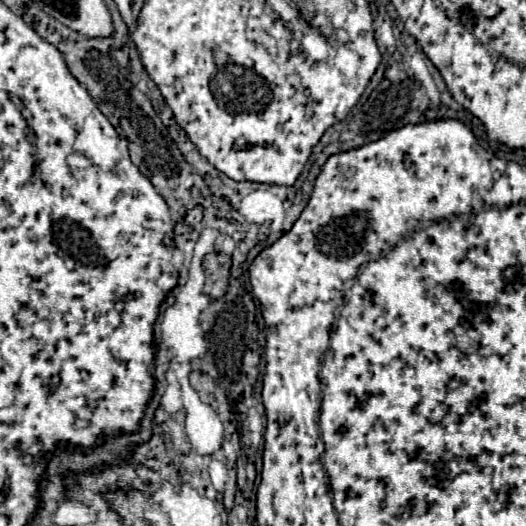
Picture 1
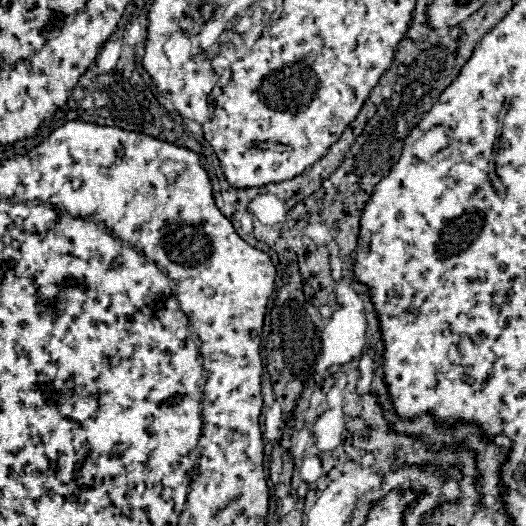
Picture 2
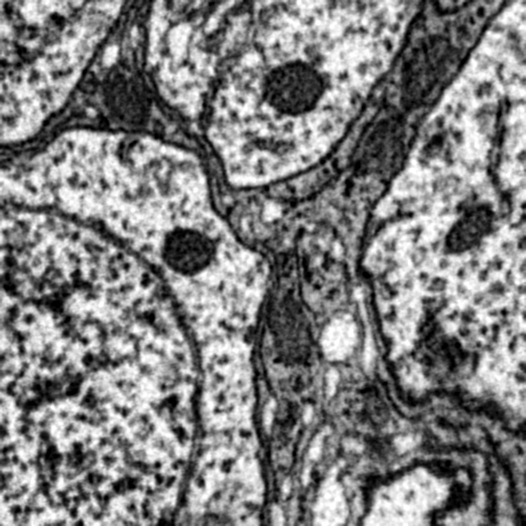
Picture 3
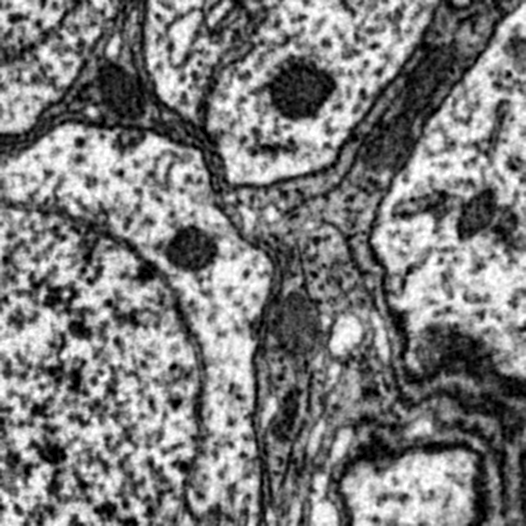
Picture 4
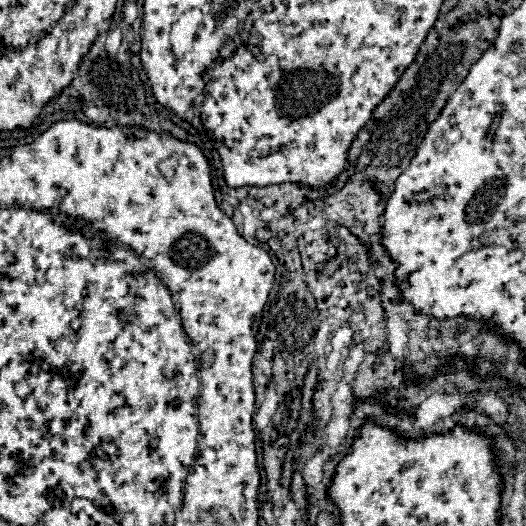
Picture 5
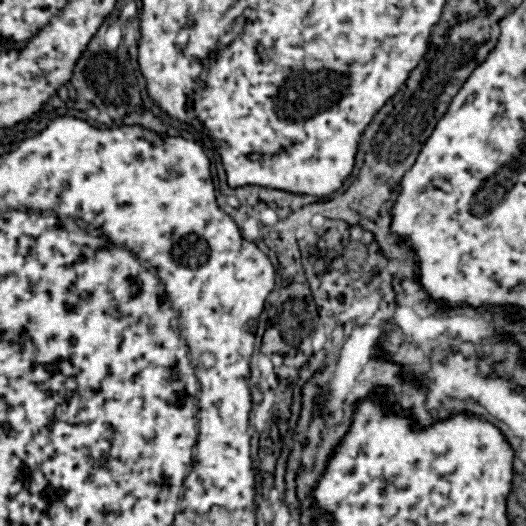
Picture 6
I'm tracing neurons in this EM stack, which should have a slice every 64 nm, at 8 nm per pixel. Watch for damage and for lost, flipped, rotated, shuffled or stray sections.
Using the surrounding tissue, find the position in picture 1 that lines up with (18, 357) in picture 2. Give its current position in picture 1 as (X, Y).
(509, 360)

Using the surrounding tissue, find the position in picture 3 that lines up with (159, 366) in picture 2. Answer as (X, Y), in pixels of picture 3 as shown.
(155, 366)

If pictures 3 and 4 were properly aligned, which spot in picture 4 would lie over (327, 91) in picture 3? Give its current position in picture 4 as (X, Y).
(328, 92)

